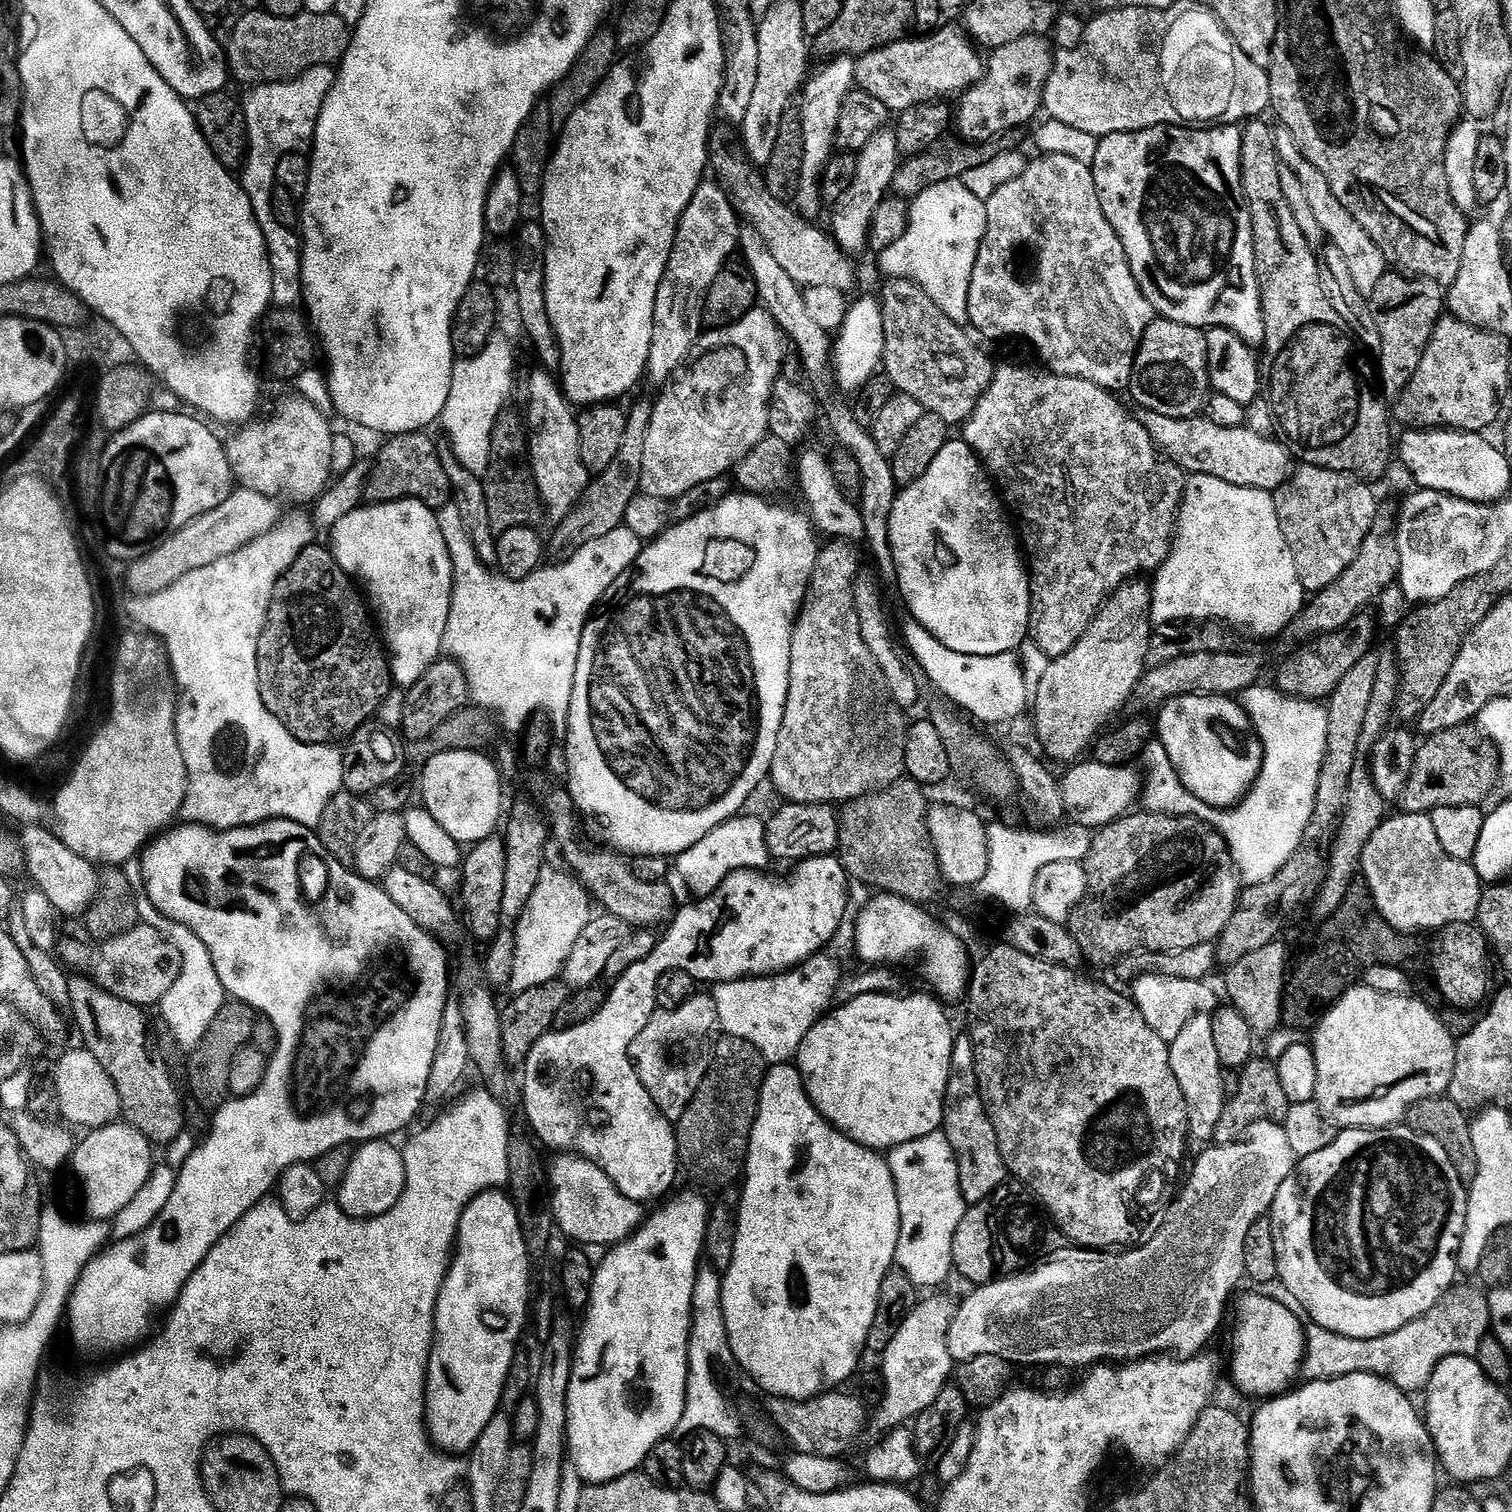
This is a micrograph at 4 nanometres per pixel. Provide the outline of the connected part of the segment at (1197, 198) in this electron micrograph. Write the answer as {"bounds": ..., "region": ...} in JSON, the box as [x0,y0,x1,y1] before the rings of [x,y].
{"bounds":[1090,124,1264,346],"region":[[[1161,124],[1146,130],[1119,132],[1103,137],[1098,146],[1098,154],[1094,154],[1090,167],[1098,194],[1098,202],[1102,206],[1102,214],[1106,214],[1110,226],[1114,226],[1114,230],[1126,250],[1130,270],[1153,310],[1165,320],[1182,322],[1186,326],[1194,326],[1201,330],[1225,328],[1238,334],[1238,338],[1242,338],[1249,346],[1260,346],[1264,342],[1264,315],[1260,305],[1260,287],[1256,281],[1256,272],[1248,272],[1248,276],[1232,276],[1232,280],[1216,280],[1228,268],[1214,268],[1222,258],[1234,258],[1236,248],[1248,248],[1248,243],[1252,241],[1252,224],[1242,224],[1242,228],[1240,228],[1240,220],[1236,220],[1236,212],[1232,212],[1232,204],[1228,204],[1228,200],[1224,200],[1224,196],[1220,196],[1220,192],[1216,192],[1216,188],[1212,188],[1212,184],[1208,184],[1208,180],[1204,180],[1204,176],[1200,176],[1204,168],[1240,168],[1241,154],[1242,132],[1237,125],[1181,126],[1178,124]]]}

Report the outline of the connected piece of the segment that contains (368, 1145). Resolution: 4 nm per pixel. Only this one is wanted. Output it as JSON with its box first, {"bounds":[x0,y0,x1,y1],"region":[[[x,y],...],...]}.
{"bounds":[338,1139,406,1220],"region":[[[387,1139],[369,1140],[357,1147],[352,1154],[350,1170],[346,1178],[338,1185],[338,1203],[340,1209],[353,1220],[369,1220],[386,1214],[402,1198],[406,1186],[406,1166],[404,1154]]]}

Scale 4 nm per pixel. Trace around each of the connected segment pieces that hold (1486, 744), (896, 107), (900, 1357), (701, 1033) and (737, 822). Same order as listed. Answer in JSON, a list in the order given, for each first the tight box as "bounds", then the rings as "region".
[{"bounds":[1399,723,1501,814],"region":[[[1475,723],[1431,733],[1425,740],[1417,747],[1414,770],[1399,799],[1403,811],[1431,814],[1442,806],[1480,806],[1501,783],[1499,750]]]},{"bounds":[856,28,986,114],"region":[[[938,28],[931,34],[899,40],[859,57],[856,60],[856,88],[878,98],[878,102],[892,114],[919,108],[922,104],[948,102],[951,96],[962,97],[969,88],[979,84],[986,64],[982,56],[980,60],[981,49],[973,43],[967,31],[957,28]]]},{"bounds":[870,1294,957,1430],"region":[[[932,1294],[929,1300],[921,1299],[908,1317],[900,1323],[898,1334],[882,1354],[884,1368],[884,1399],[875,1409],[876,1417],[870,1424],[880,1430],[891,1430],[907,1425],[913,1418],[920,1416],[938,1398],[938,1394],[949,1383],[954,1372],[954,1361],[950,1354],[948,1335],[950,1322],[957,1305],[951,1304],[944,1296]]]},{"bounds":[630,994,720,1122],"region":[[[694,994],[677,1008],[653,1012],[642,1034],[638,1034],[632,1043],[630,1055],[642,1086],[650,1094],[654,1106],[658,1106],[661,1114],[673,1122],[682,1118],[708,1072],[714,1037],[718,1032],[720,1019],[716,1013],[715,999],[711,995],[700,995]]]},{"bounds":[674,814,770,897],"region":[[[737,814],[724,824],[719,824],[706,838],[702,838],[690,850],[675,857],[674,868],[680,871],[684,884],[693,892],[693,897],[711,896],[714,889],[724,881],[731,872],[745,870],[764,870],[770,864],[768,847],[766,846],[765,821],[756,816]]]}]

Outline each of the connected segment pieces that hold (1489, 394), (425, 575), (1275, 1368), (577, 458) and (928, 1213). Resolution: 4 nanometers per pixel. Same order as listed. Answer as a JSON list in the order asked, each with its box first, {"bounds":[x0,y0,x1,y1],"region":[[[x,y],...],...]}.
[{"bounds":[1394,318,1509,433],"region":[[[1442,318],[1436,323],[1436,329],[1432,335],[1432,341],[1426,346],[1422,354],[1422,362],[1414,374],[1414,378],[1407,384],[1404,391],[1400,393],[1395,401],[1394,420],[1397,425],[1405,424],[1405,429],[1453,429],[1457,432],[1483,433],[1484,428],[1488,428],[1496,420],[1496,415],[1500,412],[1500,391],[1508,384],[1508,344],[1509,341],[1503,336],[1495,336],[1492,332],[1483,332],[1479,328],[1471,328],[1468,324],[1461,323],[1455,318]]]},{"bounds":[330,500,452,686],"region":[[[395,500],[389,504],[368,504],[367,506],[356,508],[350,514],[346,514],[346,518],[342,518],[342,522],[338,522],[331,528],[330,536],[332,536],[330,551],[336,557],[338,566],[344,573],[352,577],[353,581],[359,585],[363,595],[366,597],[366,603],[371,615],[374,617],[375,623],[378,625],[379,635],[382,637],[383,643],[386,645],[387,655],[390,657],[393,681],[397,685],[404,684],[403,686],[416,684],[418,678],[422,678],[422,674],[426,674],[426,670],[430,670],[430,666],[441,659],[444,647],[444,635],[446,634],[446,622],[450,618],[452,563],[450,562],[450,554],[446,550],[446,538],[442,538],[439,515],[433,509],[428,508],[417,500]]]},{"bounds":[1232,1292,1308,1398],"region":[[[1252,1292],[1236,1304],[1236,1329],[1232,1332],[1232,1380],[1248,1396],[1275,1398],[1285,1395],[1304,1370],[1304,1355],[1308,1349],[1306,1324],[1299,1315],[1295,1316],[1286,1305],[1272,1296],[1259,1296]]]},{"bounds":[526,367,590,522],"region":[[[537,367],[528,376],[526,463],[532,470],[532,477],[538,486],[538,494],[547,515],[553,516],[553,521],[559,522],[576,509],[588,488],[590,474],[582,462],[582,446],[578,446],[577,413],[573,405],[569,404],[559,379],[547,367]]]},{"bounds":[886,1130,966,1289],"region":[[[941,1130],[891,1149],[886,1159],[900,1207],[895,1267],[904,1272],[917,1289],[939,1289],[936,1287],[946,1283],[948,1275],[953,1275],[954,1234],[958,1234],[958,1226],[966,1211],[954,1150],[950,1150],[950,1142]]]}]

